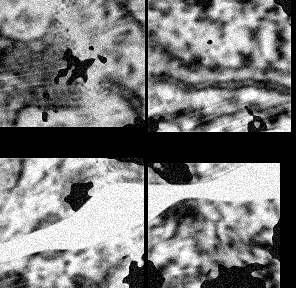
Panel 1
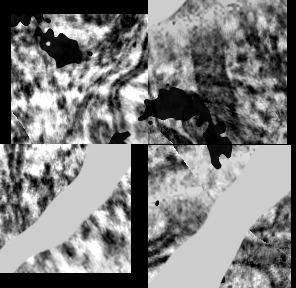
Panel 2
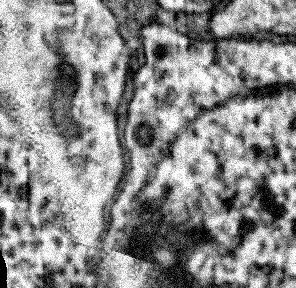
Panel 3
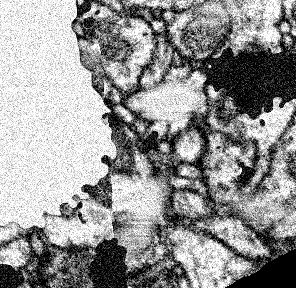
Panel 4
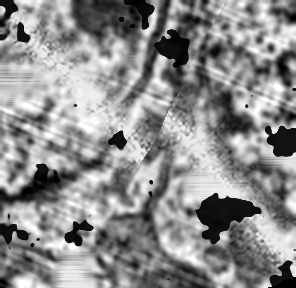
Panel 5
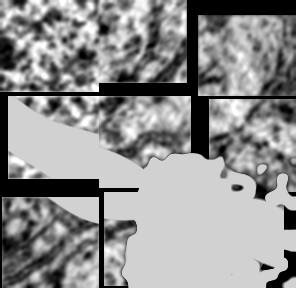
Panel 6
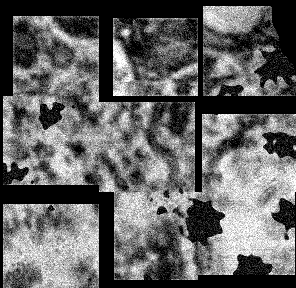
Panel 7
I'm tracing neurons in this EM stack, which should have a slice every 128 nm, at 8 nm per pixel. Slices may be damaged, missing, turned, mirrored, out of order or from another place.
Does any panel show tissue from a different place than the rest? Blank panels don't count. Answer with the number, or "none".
4

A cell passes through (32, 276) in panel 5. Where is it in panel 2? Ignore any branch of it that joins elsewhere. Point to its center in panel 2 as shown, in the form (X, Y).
(237, 277)

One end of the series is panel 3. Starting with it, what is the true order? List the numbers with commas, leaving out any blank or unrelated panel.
3, 2, 5, 7, 1, 6

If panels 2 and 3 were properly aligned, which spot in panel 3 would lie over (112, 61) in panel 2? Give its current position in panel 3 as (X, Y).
(141, 203)

